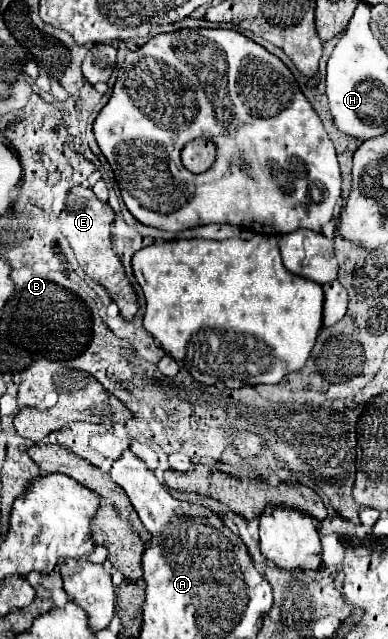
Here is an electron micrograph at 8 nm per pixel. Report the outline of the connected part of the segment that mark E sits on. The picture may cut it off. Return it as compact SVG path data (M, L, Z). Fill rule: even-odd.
M75 186L67 194L67 204L65 210L61 212L61 222L63 222L63 236L69 240L79 266L99 284L103 284L111 296L111 300L119 306L119 312L125 320L133 320L137 314L137 294L131 286L131 282L125 276L121 260L117 260L117 254L111 250L111 220L113 220L113 210L105 202L101 202L97 196L93 196L93 190L87 186Z

